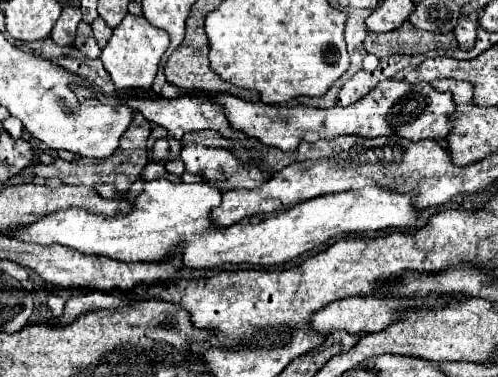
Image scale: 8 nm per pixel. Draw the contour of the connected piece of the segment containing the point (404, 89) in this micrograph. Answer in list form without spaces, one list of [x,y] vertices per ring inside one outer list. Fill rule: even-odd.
[[[383,80],[375,90],[371,90],[367,96],[363,96],[361,100],[357,100],[355,104],[351,106],[345,106],[345,108],[339,108],[339,106],[333,106],[333,108],[327,108],[327,110],[321,110],[321,108],[313,108],[313,106],[303,106],[303,104],[295,104],[295,106],[271,106],[271,104],[253,104],[253,102],[245,102],[237,96],[231,96],[231,94],[213,94],[213,100],[217,100],[223,110],[225,110],[225,116],[227,120],[231,122],[231,126],[235,130],[243,130],[247,136],[253,136],[257,138],[261,144],[265,146],[275,146],[283,152],[293,152],[297,150],[299,142],[305,140],[305,142],[317,142],[317,140],[331,140],[331,138],[337,138],[337,136],[361,136],[361,138],[379,138],[379,136],[401,136],[401,138],[407,138],[407,140],[445,140],[445,136],[449,134],[451,130],[451,120],[449,120],[449,114],[453,112],[455,104],[453,104],[453,96],[451,92],[439,92],[435,90],[431,84],[425,84],[425,82],[417,82],[417,84],[411,84],[411,82],[405,82],[405,80]]]

